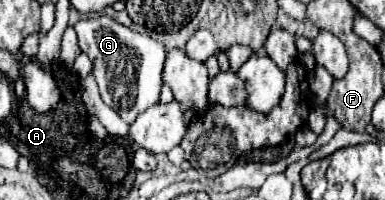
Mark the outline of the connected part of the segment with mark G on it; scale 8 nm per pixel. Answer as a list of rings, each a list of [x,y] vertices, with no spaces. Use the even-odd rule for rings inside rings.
[[[109,16],[81,18],[73,28],[77,32],[81,52],[87,54],[93,62],[93,76],[97,78],[103,102],[113,108],[127,124],[133,124],[141,112],[159,102],[163,86],[161,72],[167,54],[161,42],[153,40],[151,36],[133,32]]]

